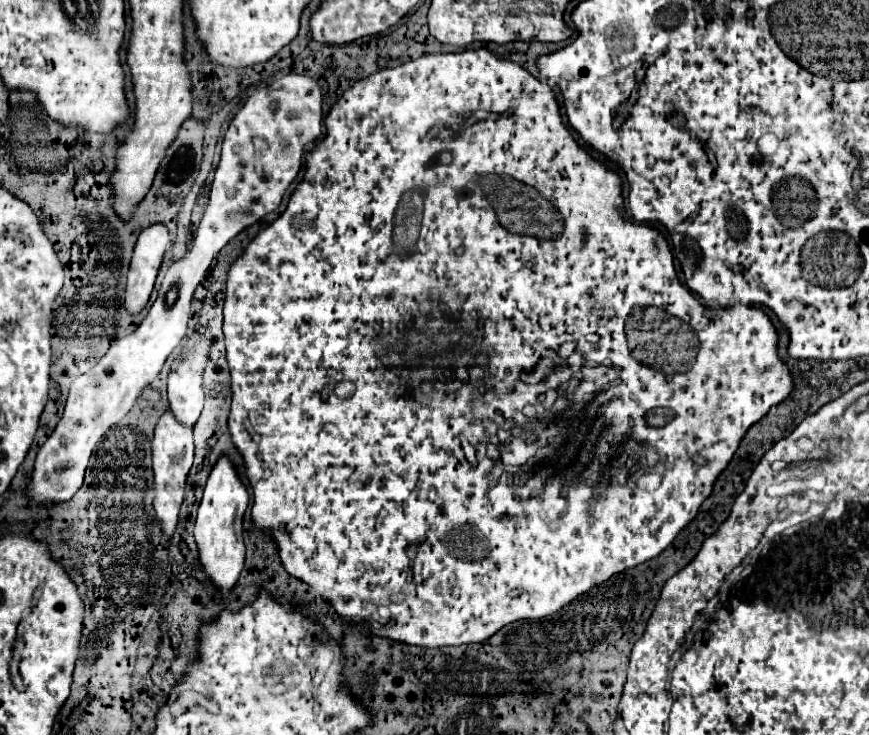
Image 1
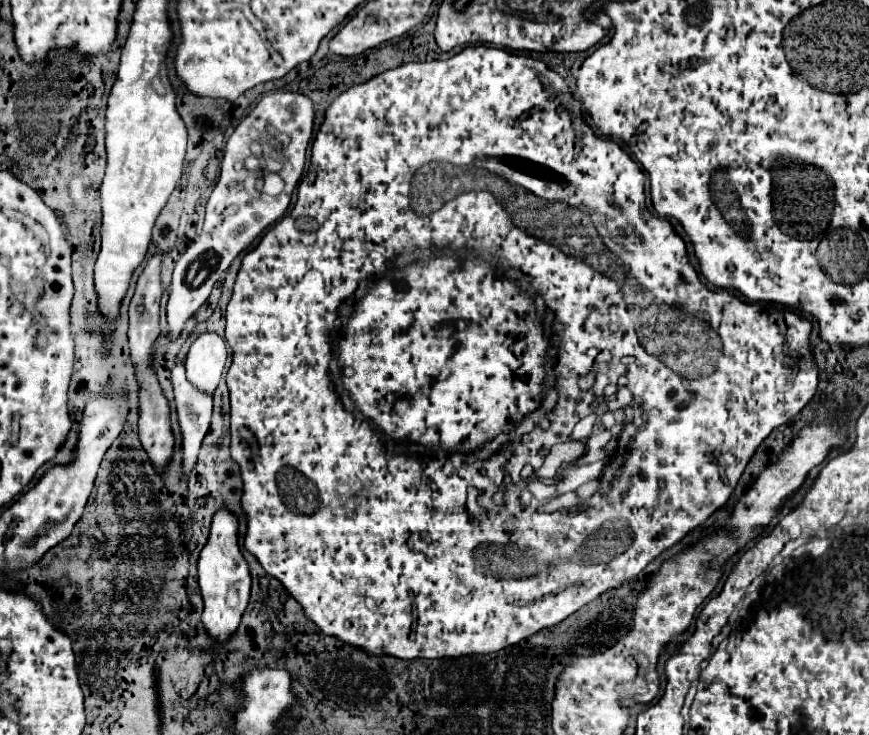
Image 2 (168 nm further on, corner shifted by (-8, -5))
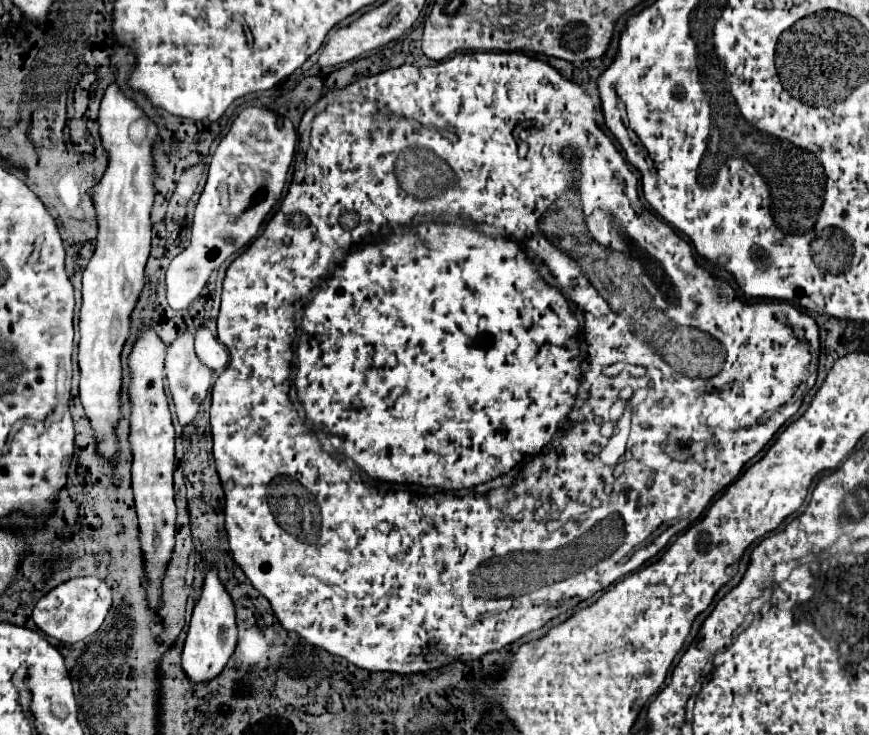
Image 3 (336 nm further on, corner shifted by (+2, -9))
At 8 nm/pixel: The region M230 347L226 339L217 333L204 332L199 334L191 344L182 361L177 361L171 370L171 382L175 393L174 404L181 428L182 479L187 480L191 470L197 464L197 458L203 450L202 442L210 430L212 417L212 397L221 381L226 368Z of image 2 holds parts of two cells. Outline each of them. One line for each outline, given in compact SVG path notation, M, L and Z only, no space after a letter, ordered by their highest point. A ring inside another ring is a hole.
M209 331L199 334L183 359L188 382L213 397L229 354L230 347L219 334Z
M177 361L171 370L171 382L175 393L174 404L179 419L179 428L181 428L181 454L182 454L182 479L187 480L191 470L197 464L197 458L203 450L202 442L205 435L210 430L210 420L212 417L212 397L203 394L198 388L188 382L185 373L184 361Z

